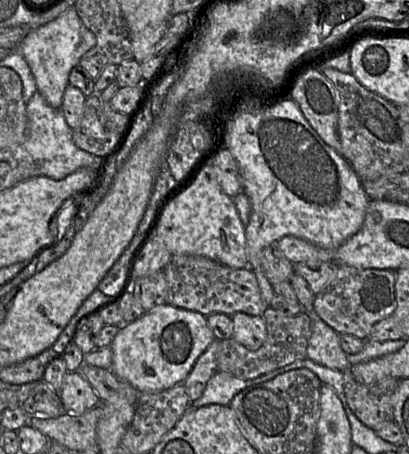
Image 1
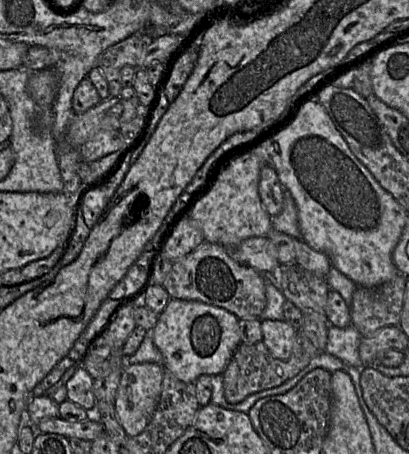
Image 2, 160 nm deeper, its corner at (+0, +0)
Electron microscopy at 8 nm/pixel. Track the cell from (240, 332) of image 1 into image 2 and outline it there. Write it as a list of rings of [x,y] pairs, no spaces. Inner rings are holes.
[[[262,320],[262,341],[273,357],[288,360],[292,354],[296,331],[285,321]]]

